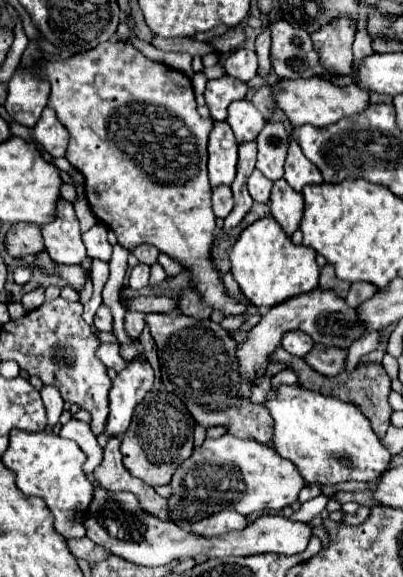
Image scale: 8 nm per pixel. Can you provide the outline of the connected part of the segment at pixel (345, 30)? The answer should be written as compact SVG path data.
M347 16L331 20L329 24L321 26L315 34L311 34L315 50L319 52L321 62L323 66L327 66L327 70L351 74L353 36L355 36L355 24Z

